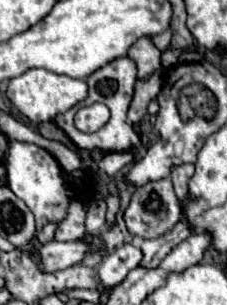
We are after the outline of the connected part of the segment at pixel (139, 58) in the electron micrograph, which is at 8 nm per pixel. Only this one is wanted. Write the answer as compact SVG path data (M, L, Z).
M139 38L129 48L127 56L137 64L137 78L147 78L161 68L161 52L153 46L149 38Z

